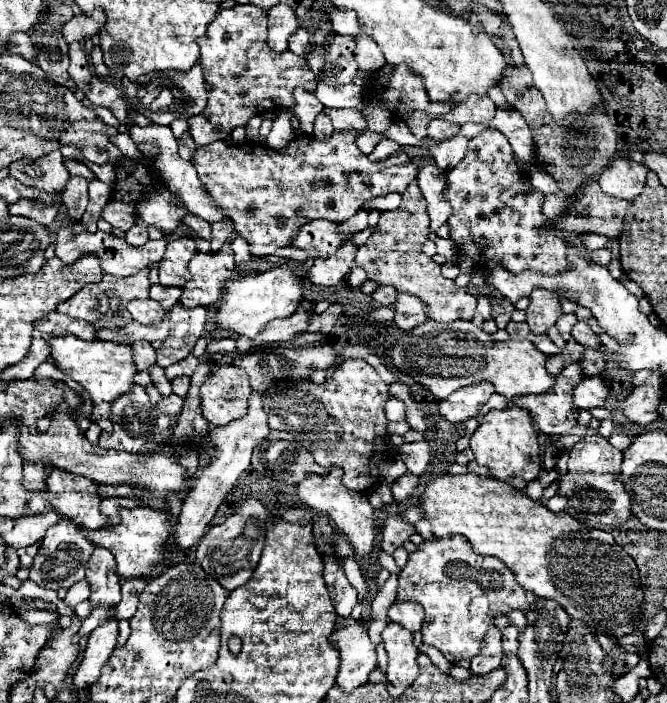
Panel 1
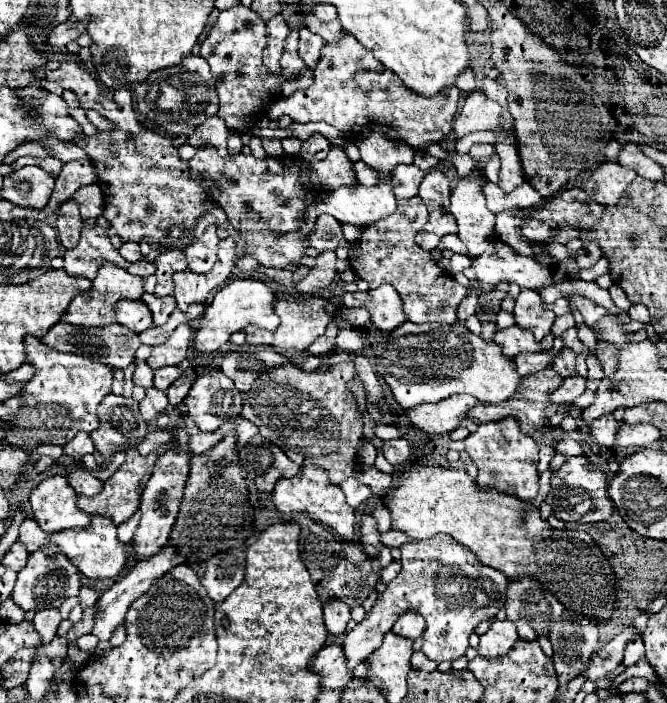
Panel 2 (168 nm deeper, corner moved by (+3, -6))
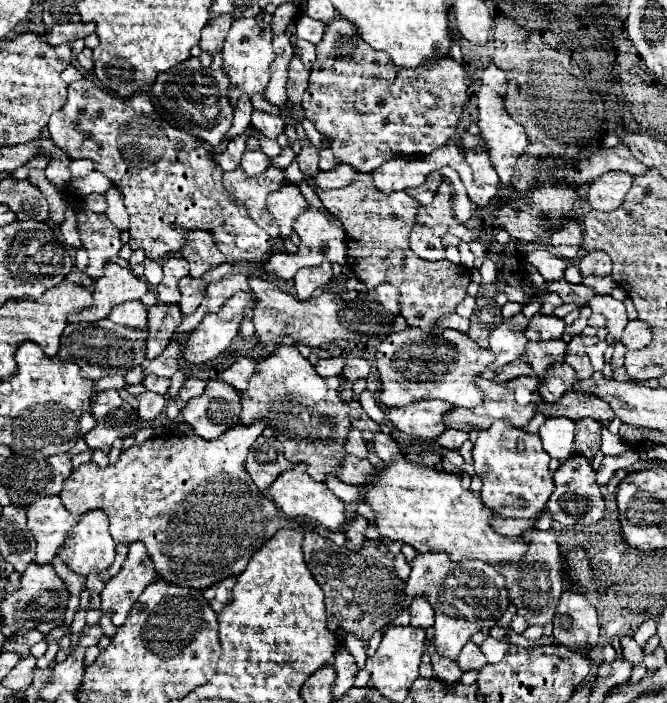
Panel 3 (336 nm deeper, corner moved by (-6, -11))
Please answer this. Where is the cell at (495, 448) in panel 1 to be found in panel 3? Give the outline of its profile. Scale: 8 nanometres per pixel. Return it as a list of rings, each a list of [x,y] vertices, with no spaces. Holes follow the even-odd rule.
[[[495,420],[491,428],[479,432],[473,446],[475,472],[483,480],[483,504],[503,518],[537,518],[555,488],[549,460],[551,456],[543,450],[539,436],[517,430],[505,420]]]

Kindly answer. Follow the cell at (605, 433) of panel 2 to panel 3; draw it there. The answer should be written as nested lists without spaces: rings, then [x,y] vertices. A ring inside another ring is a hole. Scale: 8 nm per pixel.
[[[593,418],[577,420],[575,450],[579,454],[585,454],[591,460],[601,450],[601,430],[603,430],[603,424]]]

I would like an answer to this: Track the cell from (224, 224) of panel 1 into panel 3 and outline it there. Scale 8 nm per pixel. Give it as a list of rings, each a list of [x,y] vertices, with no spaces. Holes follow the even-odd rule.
[[[189,232],[187,234],[189,246],[183,248],[179,254],[189,262],[191,276],[201,278],[207,270],[225,262],[225,256],[219,252],[211,232]]]

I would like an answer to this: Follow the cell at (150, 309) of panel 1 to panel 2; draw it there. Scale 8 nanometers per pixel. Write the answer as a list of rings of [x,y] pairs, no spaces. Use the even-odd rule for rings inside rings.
[[[122,299],[116,303],[116,323],[136,333],[142,333],[152,325],[152,313],[148,311],[148,305],[142,301]]]

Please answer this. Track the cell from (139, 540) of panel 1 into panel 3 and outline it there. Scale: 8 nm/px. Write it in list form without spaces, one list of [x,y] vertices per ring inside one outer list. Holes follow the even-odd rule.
[[[93,510],[83,514],[79,524],[69,530],[59,558],[69,570],[81,576],[107,572],[115,560],[115,542],[109,534],[105,512]]]

